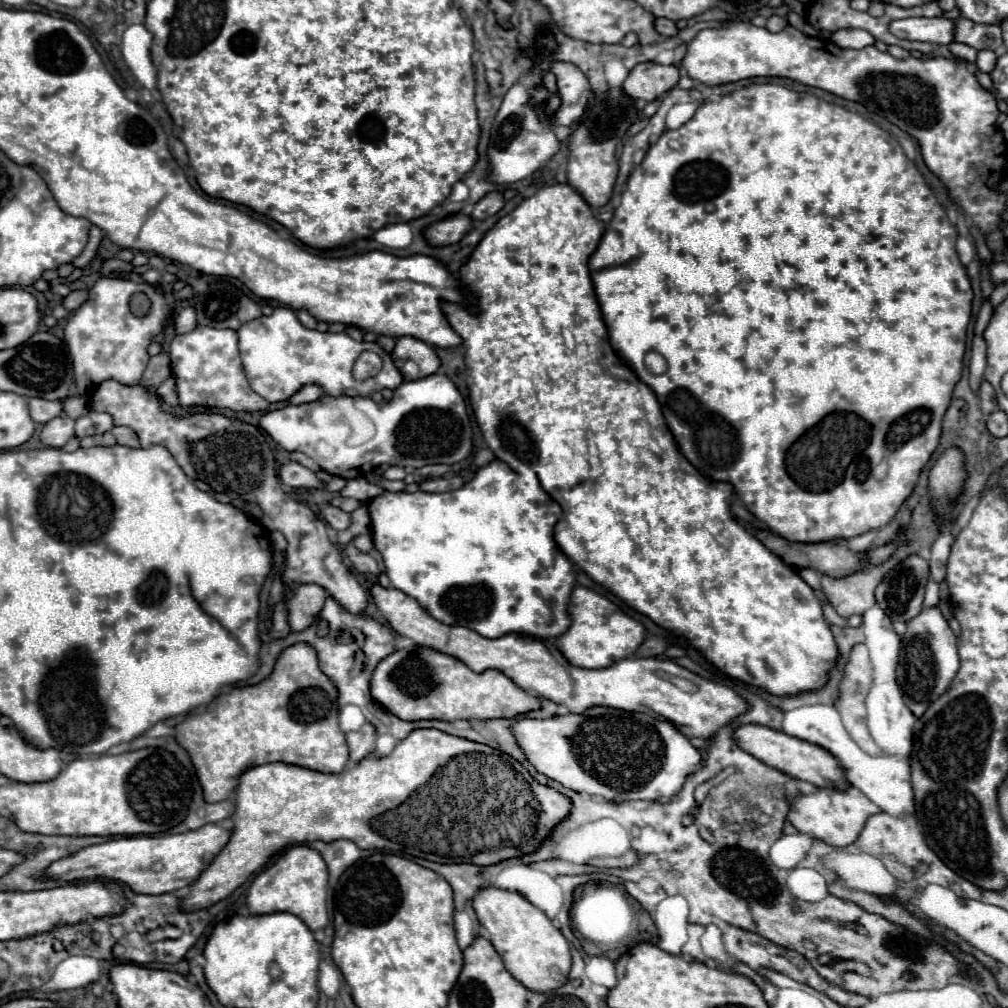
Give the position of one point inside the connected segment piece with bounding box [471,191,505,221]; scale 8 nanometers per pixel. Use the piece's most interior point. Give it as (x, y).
(492, 202)

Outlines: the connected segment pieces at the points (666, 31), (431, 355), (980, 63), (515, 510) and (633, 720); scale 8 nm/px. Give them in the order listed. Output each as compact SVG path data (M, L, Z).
M655 19L655 29L657 29L661 35L665 35L665 37L673 37L673 35L679 33L675 21L671 21L671 19Z
M401 337L397 339L397 345L393 349L393 361L395 365L401 369L405 361L415 361L419 365L419 375L417 377L427 377L439 371L441 363L439 357L435 353L433 347L429 347L427 343L413 339L413 337Z
M979 51L977 59L975 59L975 65L977 65L979 71L991 73L995 69L995 65L997 65L997 59L999 59L999 55L995 51Z
M495 459L487 467L481 467L475 477L457 491L385 491L371 499L367 509L373 543L383 557L391 585L413 597L437 621L469 627L483 637L523 633L527 637L551 639L569 627L567 601L575 573L571 561L553 541L553 527L561 515L561 507L541 489L533 471L521 475Z
M591 707L585 713L559 715L549 719L519 719L513 723L511 733L515 735L527 761L545 777L569 787L573 791L585 791L599 797L621 797L621 799L649 799L677 795L683 787L685 777L699 765L699 751L687 741L687 737L665 719L655 719L645 713L629 713L613 707Z

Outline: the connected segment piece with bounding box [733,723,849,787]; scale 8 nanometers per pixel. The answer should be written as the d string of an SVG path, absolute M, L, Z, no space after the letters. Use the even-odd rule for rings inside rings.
M739 725L735 731L733 731L733 741L743 749L747 751L749 755L757 757L759 761L763 761L765 765L769 767L775 767L795 779L803 779L803 781L809 781L813 783L815 787L825 787L825 785L849 785L845 779L843 779L843 773L841 773L841 765L839 761L825 749L821 749L819 745L813 745L813 743L807 743L807 741L801 741L797 737L791 737L783 731L775 731L775 729L769 729L769 727L763 727L763 725Z

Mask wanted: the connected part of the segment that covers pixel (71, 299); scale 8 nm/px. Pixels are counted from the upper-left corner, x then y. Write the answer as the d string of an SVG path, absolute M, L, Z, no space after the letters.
M71 291L71 293L63 299L63 307L65 307L67 311L75 311L75 309L85 301L85 297L87 297L87 291Z

